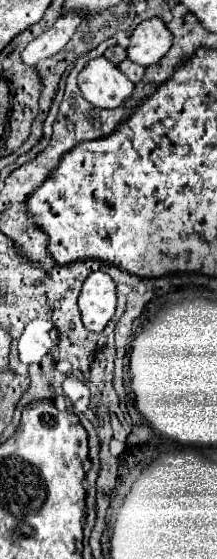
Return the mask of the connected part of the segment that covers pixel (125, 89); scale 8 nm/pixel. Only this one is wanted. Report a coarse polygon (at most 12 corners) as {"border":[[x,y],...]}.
{"border":[[106,57],[80,71],[86,101],[120,107],[134,83]]}

